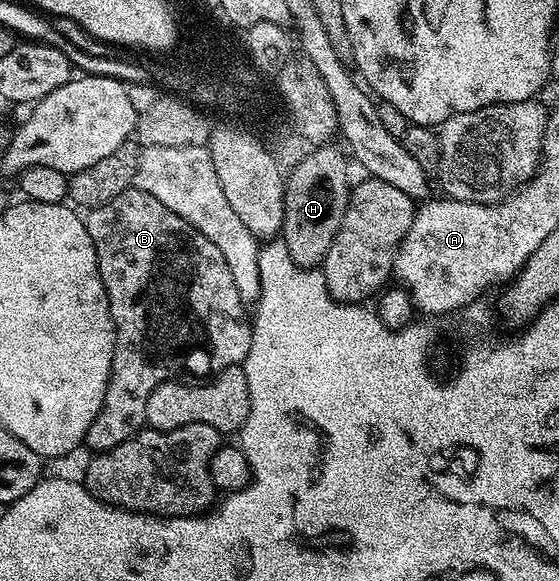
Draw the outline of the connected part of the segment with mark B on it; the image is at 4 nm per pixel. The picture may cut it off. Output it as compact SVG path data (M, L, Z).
M133 186L125 188L119 196L112 198L112 202L104 202L104 206L89 209L85 213L84 219L88 230L88 238L92 238L92 242L96 246L100 278L104 282L104 290L108 294L110 313L114 323L114 353L112 354L108 386L104 390L104 402L100 406L100 414L96 414L92 426L88 426L88 434L84 441L85 447L90 447L89 451L97 454L112 450L112 446L120 446L120 442L124 442L142 431L146 424L148 394L152 394L152 390L156 390L156 386L160 386L164 381L179 378L206 378L211 374L220 373L226 368L239 367L245 361L250 349L252 320L248 315L247 305L241 302L239 291L236 290L235 279L232 278L231 271L228 270L224 254L204 234L194 229L184 218L173 213L167 206L164 206L163 202L157 201L151 194L146 194L144 190Z

